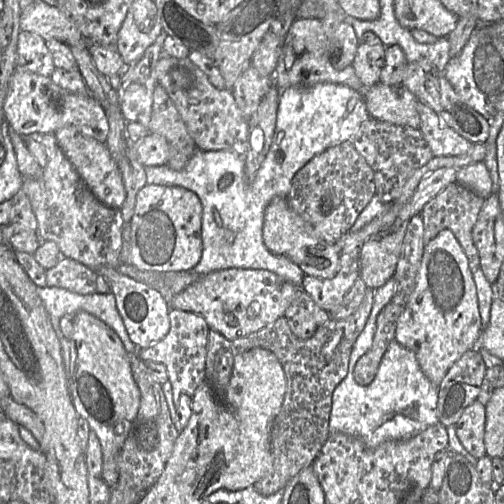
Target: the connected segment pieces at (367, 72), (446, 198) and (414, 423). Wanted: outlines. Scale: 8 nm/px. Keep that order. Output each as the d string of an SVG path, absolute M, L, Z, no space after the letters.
M382 43L359 44L351 66L365 87L379 83L381 71L385 65L385 53L386 47Z
M458 183L449 184L444 190L431 199L421 211L424 228L424 246L436 237L441 230L448 229L454 234L464 250L471 271L473 272L477 268L480 268L480 257L473 241L472 231L483 203L483 198L479 197L465 186Z
M393 277L375 289L370 315L350 354L348 373L332 395L330 434L343 433L353 436L369 448L378 447L388 441L409 439L440 422L437 406L438 387L425 376L414 353L396 340L390 343L383 355L374 380L368 386L360 386L355 381L356 363L371 349L378 314L391 300L394 292Z

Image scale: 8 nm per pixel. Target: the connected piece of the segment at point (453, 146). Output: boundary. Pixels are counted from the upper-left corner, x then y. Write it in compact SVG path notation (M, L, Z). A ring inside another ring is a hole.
M419 102L417 110L421 120L419 130L434 157L460 156L469 151L473 144L450 128L429 106Z

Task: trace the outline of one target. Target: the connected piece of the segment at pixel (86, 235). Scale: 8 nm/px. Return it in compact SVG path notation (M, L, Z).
M54 133L40 134L38 140L45 150L47 164L43 168L43 176L40 179L23 179L22 190L31 203L40 239L55 242L62 256L78 261L93 270L104 266L118 267L124 225L121 213L118 209L112 209L96 198L59 147Z

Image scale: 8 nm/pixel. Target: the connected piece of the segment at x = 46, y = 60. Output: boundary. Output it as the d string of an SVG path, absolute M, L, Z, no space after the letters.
M20 30L17 42L17 71L50 77L55 69L46 41L38 34Z

